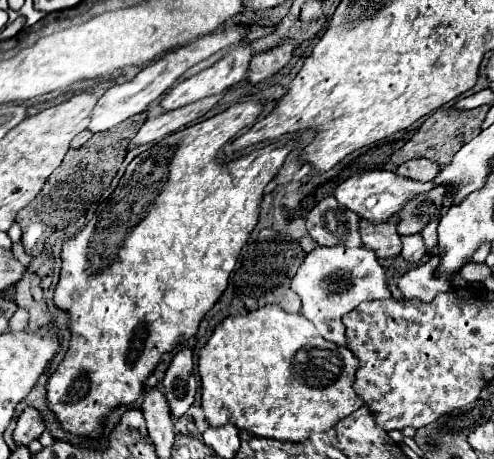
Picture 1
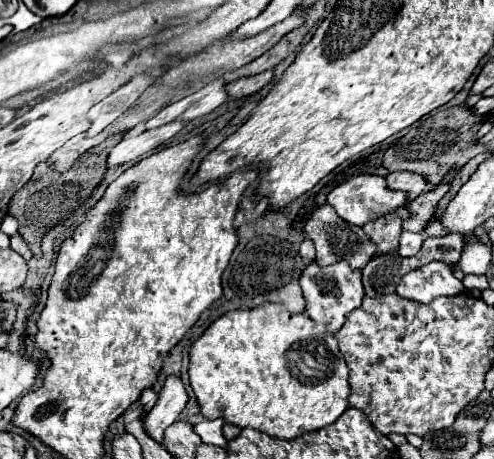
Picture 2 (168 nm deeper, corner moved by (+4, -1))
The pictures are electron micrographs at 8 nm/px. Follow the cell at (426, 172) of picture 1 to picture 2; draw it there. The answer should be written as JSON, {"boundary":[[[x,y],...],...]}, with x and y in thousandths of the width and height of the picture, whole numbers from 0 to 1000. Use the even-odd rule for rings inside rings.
{"boundary":[[[794,375],[781,388],[781,405],[789,414],[814,414],[826,427],[826,440],[838,436],[846,423],[866,414],[866,401],[854,392],[854,383],[838,375]]]}

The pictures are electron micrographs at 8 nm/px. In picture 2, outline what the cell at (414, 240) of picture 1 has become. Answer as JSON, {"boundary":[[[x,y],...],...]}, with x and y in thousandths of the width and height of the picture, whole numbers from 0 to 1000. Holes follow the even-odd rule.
{"boundary":[[[814,505],[814,519],[810,519],[810,558],[838,558],[850,536],[858,527],[858,514],[854,510],[838,510],[838,505]]]}

